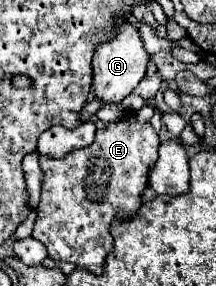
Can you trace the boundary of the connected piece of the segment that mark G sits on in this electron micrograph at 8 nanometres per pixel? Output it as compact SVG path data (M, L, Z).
M129 21L117 23L117 31L119 31L117 37L109 43L99 45L95 51L95 57L93 57L91 91L93 91L95 99L99 99L101 103L107 103L107 105L121 103L139 85L139 81L147 73L147 61L149 61L149 55L143 49L139 31Z

